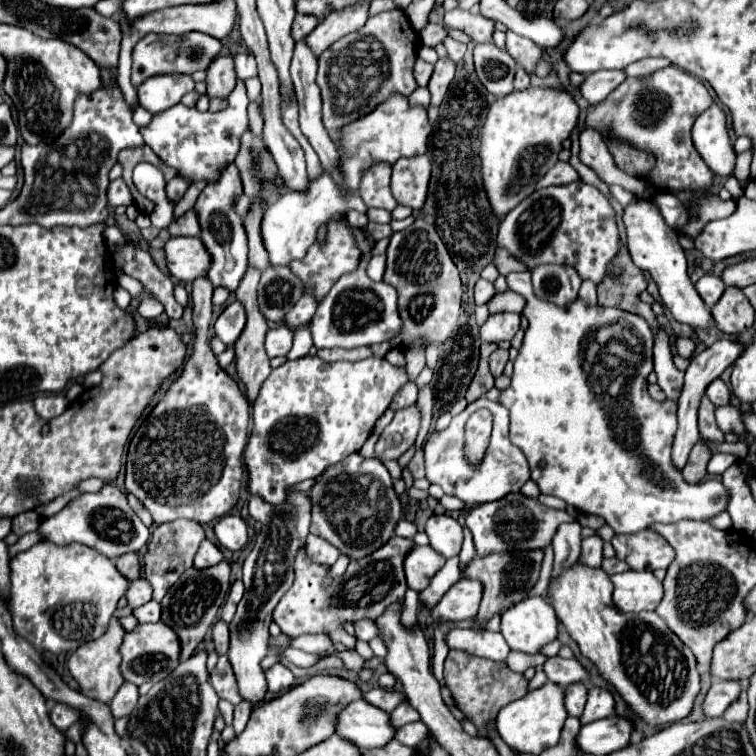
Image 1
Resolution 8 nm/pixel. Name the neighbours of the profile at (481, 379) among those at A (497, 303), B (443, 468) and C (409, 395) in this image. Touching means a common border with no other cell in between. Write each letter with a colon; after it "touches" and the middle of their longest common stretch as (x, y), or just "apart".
A: apart
B: touches (476, 399)
C: apart

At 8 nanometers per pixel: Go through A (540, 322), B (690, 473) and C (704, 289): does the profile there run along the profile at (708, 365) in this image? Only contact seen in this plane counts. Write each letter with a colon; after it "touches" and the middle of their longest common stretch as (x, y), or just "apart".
A: touches (673, 440)
B: touches (688, 456)
C: apart

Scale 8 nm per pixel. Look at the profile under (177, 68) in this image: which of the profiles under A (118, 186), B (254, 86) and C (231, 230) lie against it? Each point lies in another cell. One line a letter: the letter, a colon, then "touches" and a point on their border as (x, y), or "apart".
A: apart
B: apart
C: apart

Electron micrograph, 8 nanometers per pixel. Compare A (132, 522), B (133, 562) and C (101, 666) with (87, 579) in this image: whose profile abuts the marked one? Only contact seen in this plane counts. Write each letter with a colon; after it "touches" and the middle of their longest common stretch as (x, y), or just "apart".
A: touches (82, 544)
B: touches (119, 572)
C: touches (92, 639)

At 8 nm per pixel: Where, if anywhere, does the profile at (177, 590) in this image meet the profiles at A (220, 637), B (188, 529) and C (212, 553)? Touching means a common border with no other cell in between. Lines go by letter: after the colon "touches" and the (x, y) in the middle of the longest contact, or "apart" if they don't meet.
A: touches (213, 623)
B: touches (176, 582)
C: touches (208, 566)

